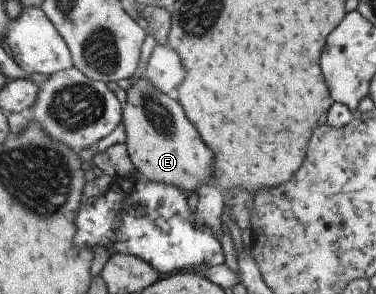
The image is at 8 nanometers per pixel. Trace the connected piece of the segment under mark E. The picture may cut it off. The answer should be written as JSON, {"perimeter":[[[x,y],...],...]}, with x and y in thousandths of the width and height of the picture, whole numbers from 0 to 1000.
{"perimeter":[[[378,265],[332,313],[338,333],[324,350],[322,388],[335,459],[330,490],[364,592],[391,616],[489,650],[497,667],[537,629],[564,626],[569,524],[543,497],[473,347],[426,320]]]}

